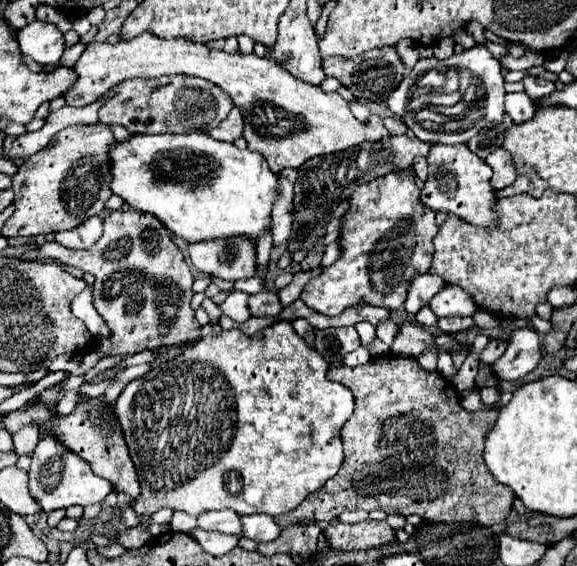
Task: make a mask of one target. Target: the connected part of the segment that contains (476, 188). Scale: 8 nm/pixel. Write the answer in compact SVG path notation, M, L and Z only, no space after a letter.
M435 143L431 145L431 151L427 155L427 163L429 177L421 191L421 201L425 207L433 211L453 213L473 225L495 225L495 217L491 211L491 207L495 205L495 193L489 187L491 169L481 157L477 157L467 145Z

